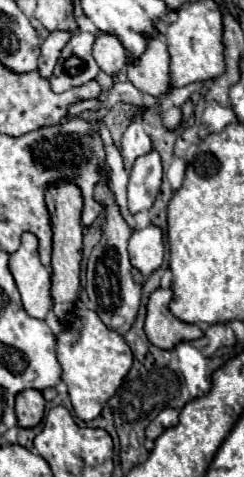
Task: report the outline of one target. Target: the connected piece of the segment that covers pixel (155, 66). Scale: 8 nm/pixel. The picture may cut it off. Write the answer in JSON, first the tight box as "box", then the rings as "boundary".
{"box":[126,37,172,97],"boundary":[[[162,37],[152,39],[146,53],[140,57],[140,65],[126,65],[126,77],[136,89],[152,97],[166,95],[172,87],[170,83],[170,55],[166,41]]]}

